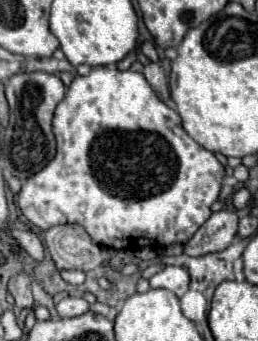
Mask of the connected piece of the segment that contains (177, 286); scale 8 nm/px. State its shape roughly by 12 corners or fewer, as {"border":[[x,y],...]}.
{"border":[[164,267],[150,279],[152,289],[178,297],[188,291],[190,277],[182,267]]}

